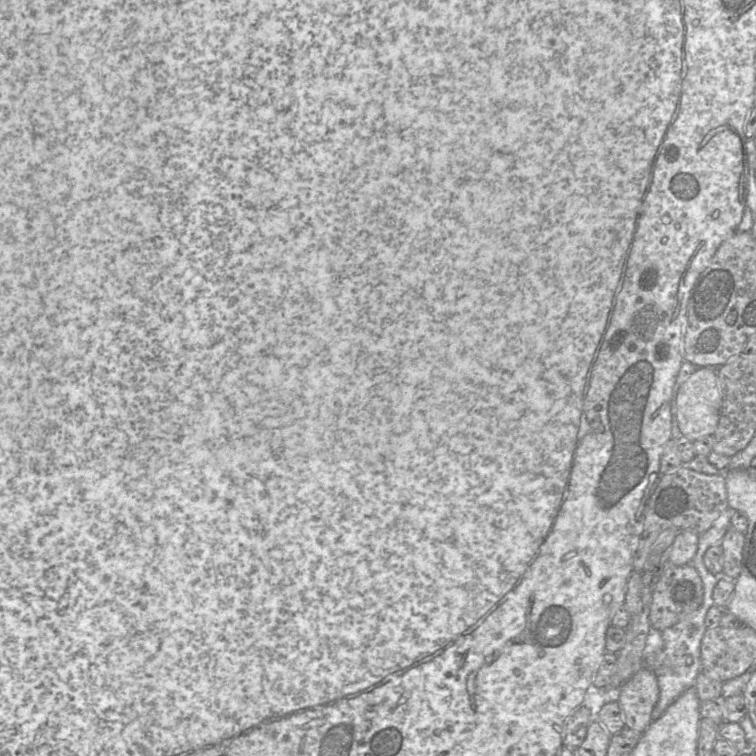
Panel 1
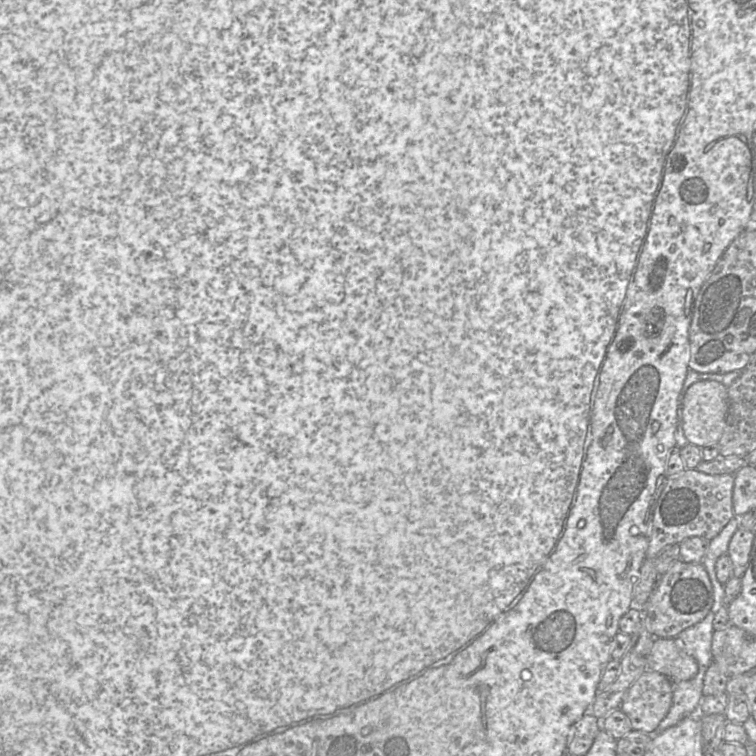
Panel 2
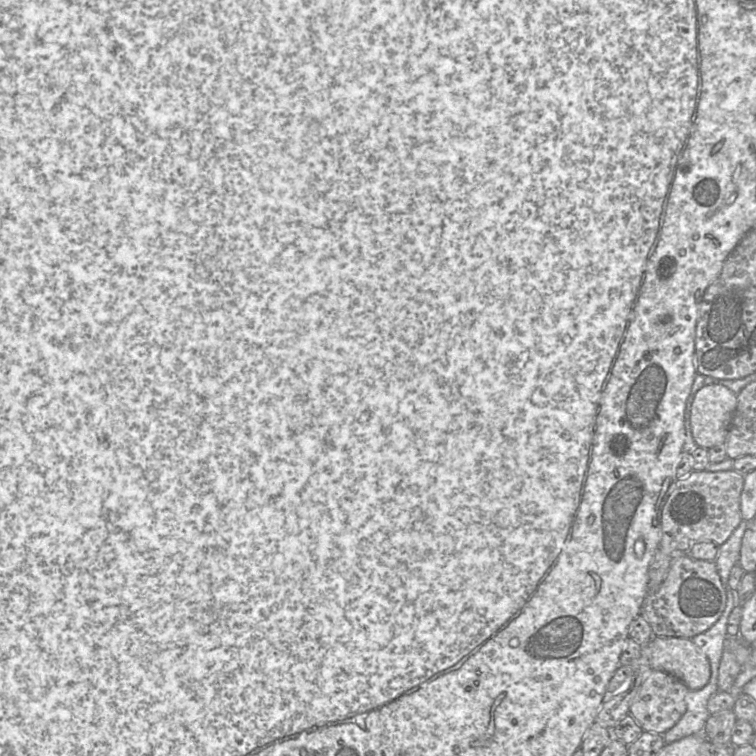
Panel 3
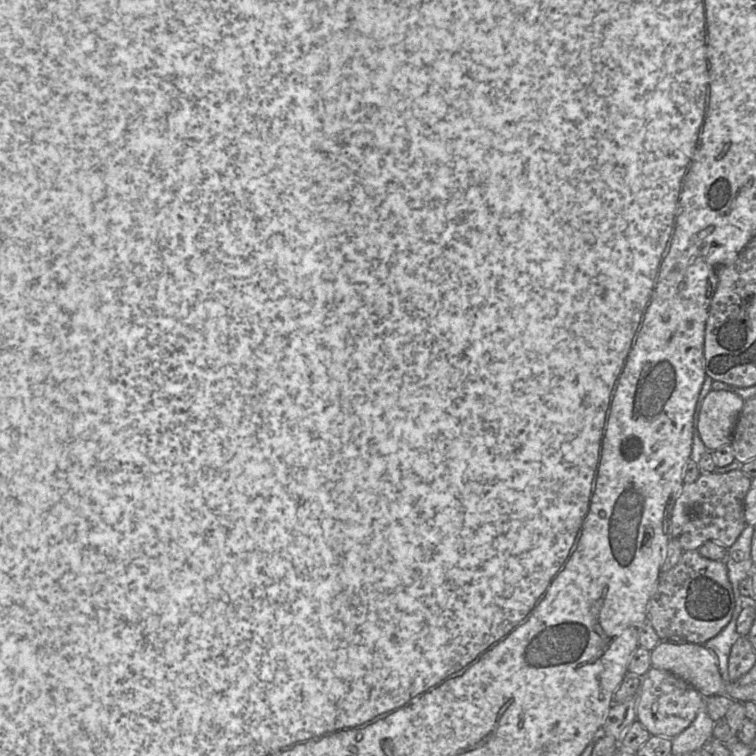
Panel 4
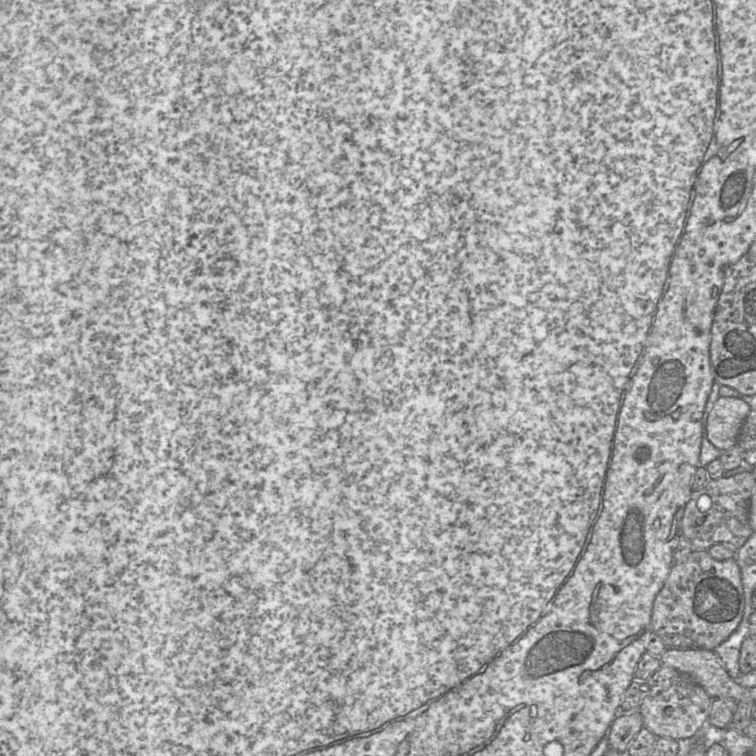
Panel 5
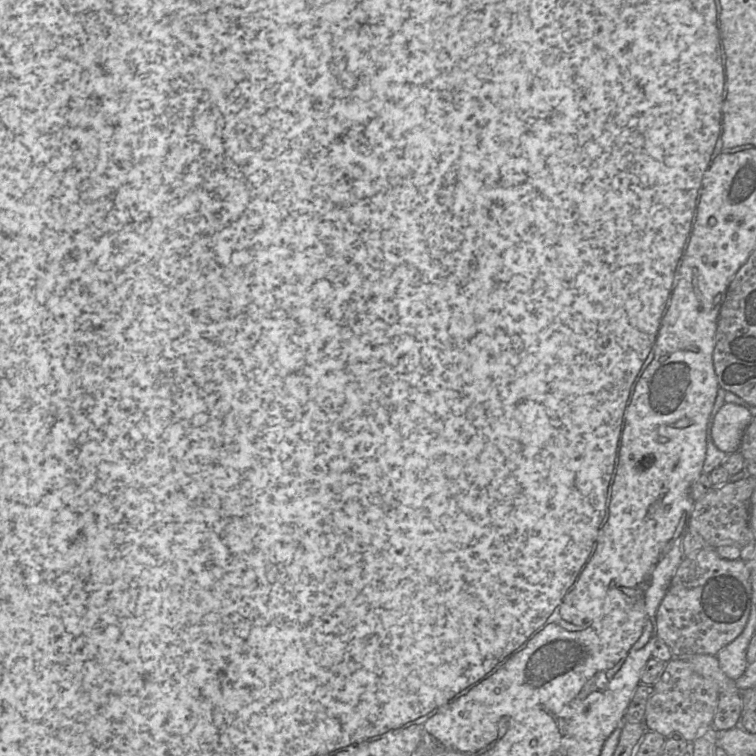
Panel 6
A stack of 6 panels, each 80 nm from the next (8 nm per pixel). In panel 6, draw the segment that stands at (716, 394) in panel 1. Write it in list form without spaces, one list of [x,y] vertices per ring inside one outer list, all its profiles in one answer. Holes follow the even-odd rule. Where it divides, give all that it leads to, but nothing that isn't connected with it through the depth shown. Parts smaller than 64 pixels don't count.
[[[725,402],[716,413],[711,427],[715,446],[725,453],[739,452],[744,431],[752,418],[747,408]]]

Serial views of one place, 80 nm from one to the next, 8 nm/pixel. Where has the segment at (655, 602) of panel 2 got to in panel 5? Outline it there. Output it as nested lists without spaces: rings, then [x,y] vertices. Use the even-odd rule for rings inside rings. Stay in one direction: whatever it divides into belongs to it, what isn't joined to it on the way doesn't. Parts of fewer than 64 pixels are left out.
[[[694,550],[684,561],[672,565],[662,588],[655,597],[651,613],[651,628],[667,648],[713,651],[739,626],[744,608],[745,595],[741,570],[736,559],[716,560],[711,557],[708,550]]]

